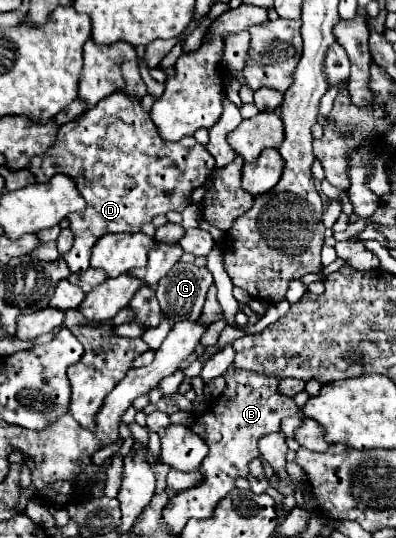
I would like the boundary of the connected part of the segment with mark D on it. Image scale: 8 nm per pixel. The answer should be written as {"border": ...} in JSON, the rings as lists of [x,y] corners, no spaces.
{"border":[[[116,92],[108,98],[102,98],[92,110],[86,110],[78,120],[60,126],[54,146],[46,154],[32,158],[28,170],[30,174],[34,174],[36,182],[48,182],[54,174],[66,174],[74,178],[80,194],[84,196],[88,204],[86,210],[68,216],[70,230],[74,234],[74,246],[64,254],[68,268],[74,274],[84,274],[90,262],[92,246],[100,236],[118,232],[138,232],[142,224],[152,222],[152,218],[158,214],[166,214],[170,210],[182,212],[186,208],[190,192],[194,188],[204,186],[204,182],[212,174],[214,158],[192,136],[182,138],[178,142],[162,140],[156,132],[156,126],[152,126],[150,114],[142,110],[140,102],[132,100],[124,92]]]}

